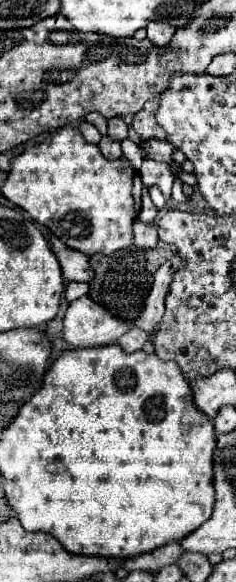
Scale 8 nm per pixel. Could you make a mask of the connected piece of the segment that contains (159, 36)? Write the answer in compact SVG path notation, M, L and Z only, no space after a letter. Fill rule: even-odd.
M152 20L148 24L148 40L158 44L158 46L166 46L170 42L170 38L174 36L174 26L170 26L166 20Z

